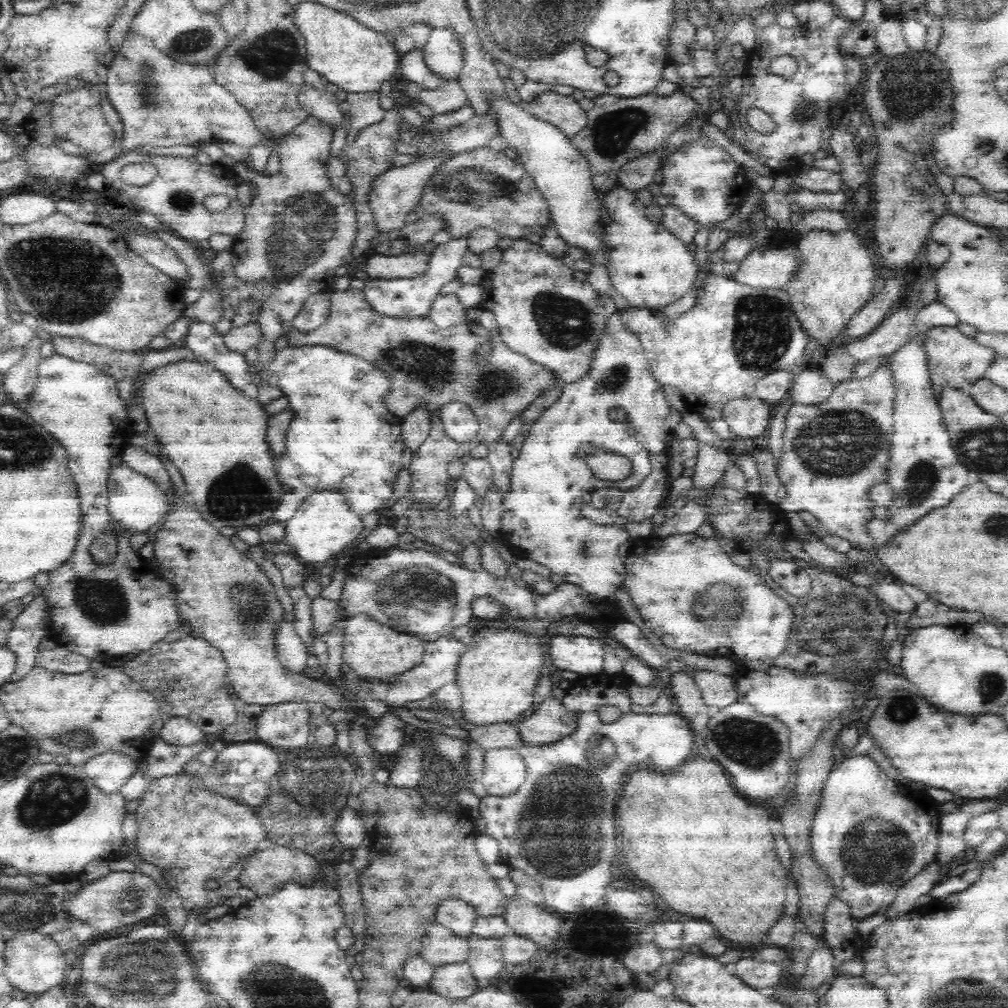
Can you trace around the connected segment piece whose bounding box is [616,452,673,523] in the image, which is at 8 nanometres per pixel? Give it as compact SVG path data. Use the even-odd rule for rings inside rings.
M669 452L653 455L651 473L636 488L624 491L617 514L626 518L627 523L642 522L652 518L661 505L660 498L666 490L666 479L670 476Z

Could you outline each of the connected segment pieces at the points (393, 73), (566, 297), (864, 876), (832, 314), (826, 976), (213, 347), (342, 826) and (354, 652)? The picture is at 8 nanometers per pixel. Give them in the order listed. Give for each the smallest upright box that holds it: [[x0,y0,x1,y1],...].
[[294,1,401,92],[479,238,617,384],[810,754,942,922],[784,229,882,346],[795,943,835,990],[182,322,253,393],[333,806,369,849],[342,614,425,683]]

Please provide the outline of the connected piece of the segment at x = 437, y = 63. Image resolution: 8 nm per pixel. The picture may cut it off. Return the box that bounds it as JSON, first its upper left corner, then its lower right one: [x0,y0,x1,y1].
[421,28,463,81]

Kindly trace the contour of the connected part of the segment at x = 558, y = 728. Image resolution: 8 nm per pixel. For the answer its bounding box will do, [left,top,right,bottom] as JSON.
[516,696,577,746]

